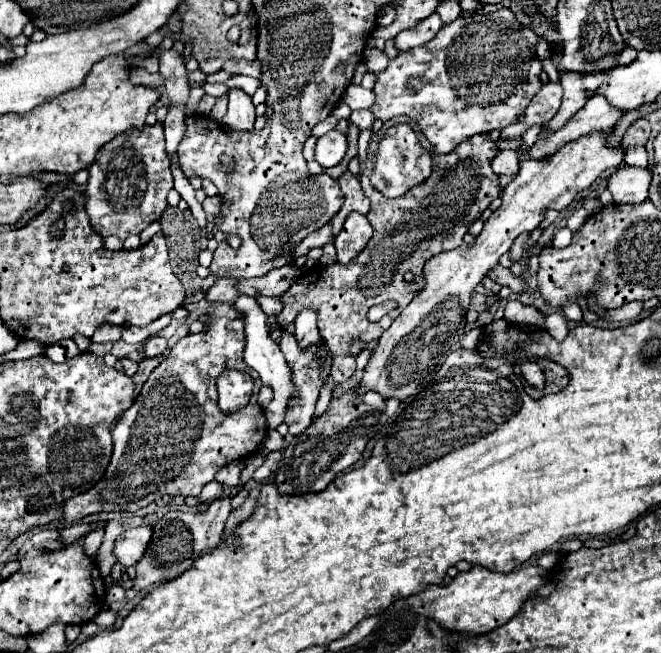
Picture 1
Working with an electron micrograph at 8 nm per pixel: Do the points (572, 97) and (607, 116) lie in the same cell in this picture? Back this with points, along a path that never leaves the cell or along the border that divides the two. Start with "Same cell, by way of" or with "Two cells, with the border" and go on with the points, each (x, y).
Two cells, with the border (538, 139), (544, 139), (550, 132), (557, 132), (559, 129), (562, 129), (565, 123), (581, 107), (585, 106), (591, 93)

